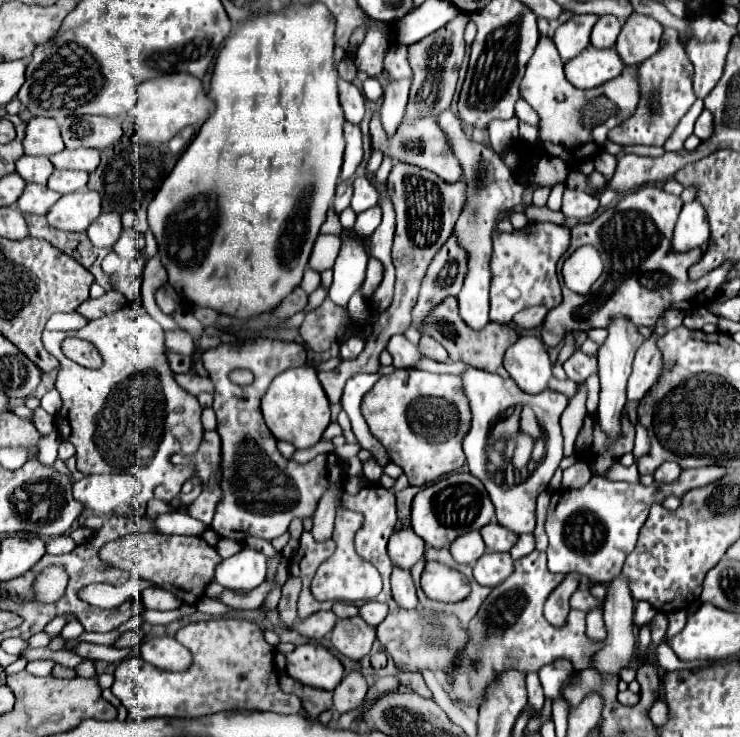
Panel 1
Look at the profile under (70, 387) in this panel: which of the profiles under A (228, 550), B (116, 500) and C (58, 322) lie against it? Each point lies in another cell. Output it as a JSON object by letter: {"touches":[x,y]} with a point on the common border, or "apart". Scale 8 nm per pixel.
{"A":"apart","B":{"touches":[129,473]},"C":{"touches":[67,330]}}

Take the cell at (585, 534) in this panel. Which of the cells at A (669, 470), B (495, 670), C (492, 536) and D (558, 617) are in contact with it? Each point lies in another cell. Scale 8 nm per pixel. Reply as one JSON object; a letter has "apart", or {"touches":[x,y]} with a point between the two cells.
{"A":{"touches":[669,481]},"B":{"touches":[548,568]},"C":"apart","D":{"touches":[574,571]}}

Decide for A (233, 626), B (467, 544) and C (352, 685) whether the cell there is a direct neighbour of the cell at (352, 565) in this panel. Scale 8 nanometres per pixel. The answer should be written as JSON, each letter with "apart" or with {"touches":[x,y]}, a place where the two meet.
{"A":"apart","B":"apart","C":"apart"}

